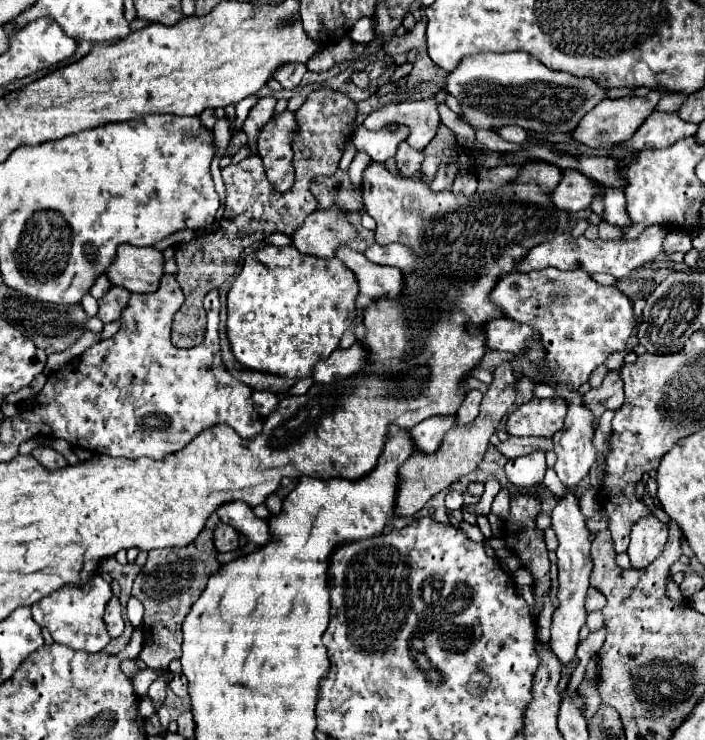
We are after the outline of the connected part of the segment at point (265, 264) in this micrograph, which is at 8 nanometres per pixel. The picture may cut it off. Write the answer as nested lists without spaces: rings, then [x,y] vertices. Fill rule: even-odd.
[[[265,245],[249,255],[227,293],[227,335],[233,355],[249,369],[289,379],[309,377],[311,365],[329,357],[355,319],[359,285],[337,259],[299,253],[293,245]]]

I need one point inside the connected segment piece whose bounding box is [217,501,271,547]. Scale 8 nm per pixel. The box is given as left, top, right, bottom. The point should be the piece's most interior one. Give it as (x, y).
(239, 516)

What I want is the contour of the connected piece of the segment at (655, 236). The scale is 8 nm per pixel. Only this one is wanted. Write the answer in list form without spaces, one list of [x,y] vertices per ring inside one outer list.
[[[651,225],[647,227],[637,239],[633,241],[603,241],[603,239],[595,239],[589,241],[585,237],[575,239],[571,233],[563,233],[551,241],[545,241],[537,247],[533,247],[529,251],[529,255],[517,263],[517,269],[523,273],[535,271],[535,269],[545,269],[545,267],[555,267],[555,269],[583,269],[589,275],[591,273],[611,273],[613,277],[621,279],[627,277],[633,269],[647,265],[649,261],[653,261],[657,257],[657,253],[661,253],[661,243],[663,237],[667,235],[663,225]]]

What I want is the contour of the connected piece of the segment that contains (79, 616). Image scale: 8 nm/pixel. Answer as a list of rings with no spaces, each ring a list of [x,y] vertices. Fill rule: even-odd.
[[[95,575],[83,587],[63,587],[51,593],[49,597],[31,605],[31,611],[33,611],[33,619],[51,633],[55,643],[67,645],[71,649],[87,649],[95,653],[95,651],[103,651],[105,645],[111,641],[107,627],[103,623],[105,605],[109,603],[111,597],[113,597],[111,585],[101,575]]]

